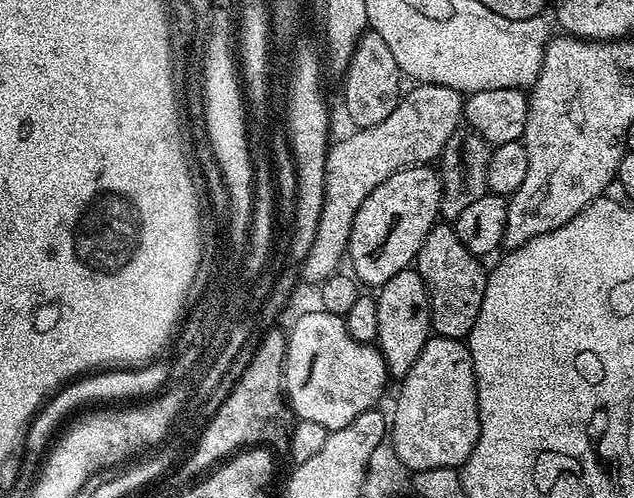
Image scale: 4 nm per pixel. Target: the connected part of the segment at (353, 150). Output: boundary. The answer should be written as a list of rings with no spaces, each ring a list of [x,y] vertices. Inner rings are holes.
[[[429,82],[411,88],[413,90],[401,97],[394,112],[390,112],[382,124],[353,129],[349,138],[341,142],[333,141],[329,145],[321,218],[318,220],[313,244],[304,262],[298,266],[306,281],[313,284],[325,282],[331,274],[341,269],[348,252],[350,228],[362,200],[366,200],[366,196],[370,196],[378,184],[407,166],[435,163],[444,153],[446,140],[450,140],[452,133],[461,125],[464,112],[461,91]]]

